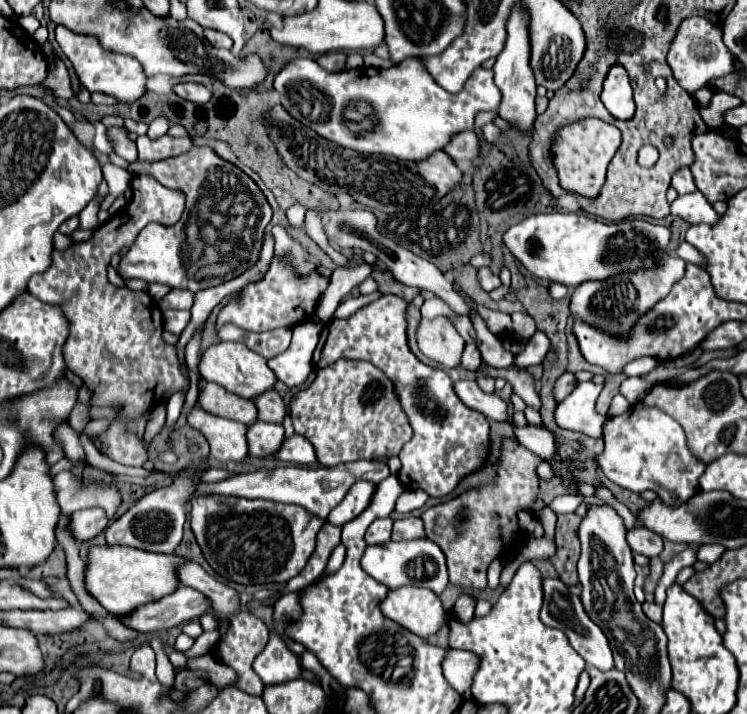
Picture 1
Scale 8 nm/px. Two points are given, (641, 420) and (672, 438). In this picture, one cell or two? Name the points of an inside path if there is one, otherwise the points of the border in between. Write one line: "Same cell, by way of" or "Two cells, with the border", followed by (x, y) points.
Same cell, by way of (656, 435)

